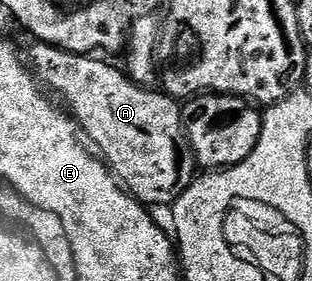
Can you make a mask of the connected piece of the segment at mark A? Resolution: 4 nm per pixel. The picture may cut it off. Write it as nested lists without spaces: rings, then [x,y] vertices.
[[[35,41],[33,45],[30,58],[28,54],[28,62],[35,79],[47,91],[55,90],[66,101],[65,109],[72,115],[81,133],[89,139],[92,146],[94,141],[93,149],[109,166],[110,173],[118,179],[126,193],[150,208],[166,206],[177,198],[179,201],[196,177],[194,152],[187,143],[186,131],[182,124],[182,106],[165,92],[138,85],[125,69],[117,70],[116,67],[101,62],[106,61],[101,57],[73,54],[40,41]]]

